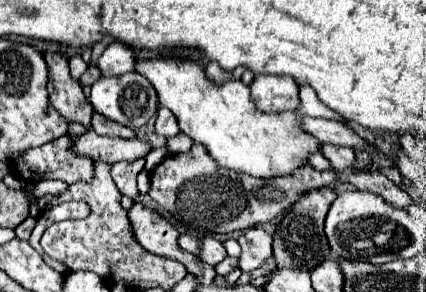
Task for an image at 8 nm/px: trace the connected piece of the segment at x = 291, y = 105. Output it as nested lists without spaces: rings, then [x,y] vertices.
[[[257,75],[251,83],[251,97],[267,113],[299,109],[299,85],[291,77]]]

